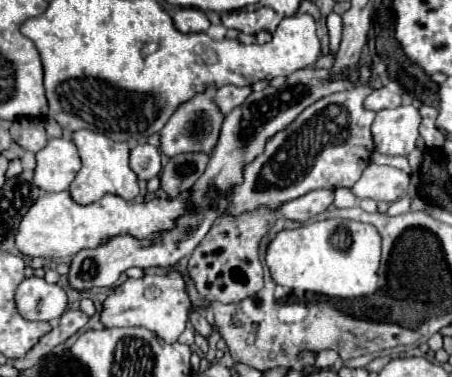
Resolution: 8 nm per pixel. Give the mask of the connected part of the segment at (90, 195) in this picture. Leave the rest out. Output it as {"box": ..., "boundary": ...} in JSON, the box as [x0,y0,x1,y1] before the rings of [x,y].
{"box":[69,129,139,205],"boundary":[[[87,129],[75,131],[71,135],[71,139],[73,139],[73,143],[75,143],[77,151],[79,151],[81,163],[83,163],[79,173],[73,179],[71,187],[69,187],[71,199],[75,203],[89,205],[89,203],[99,201],[103,195],[119,195],[119,197],[123,197],[125,201],[131,203],[139,195],[137,175],[129,167],[129,145],[127,143],[111,141],[109,137],[105,137],[101,133],[87,131]]]}

